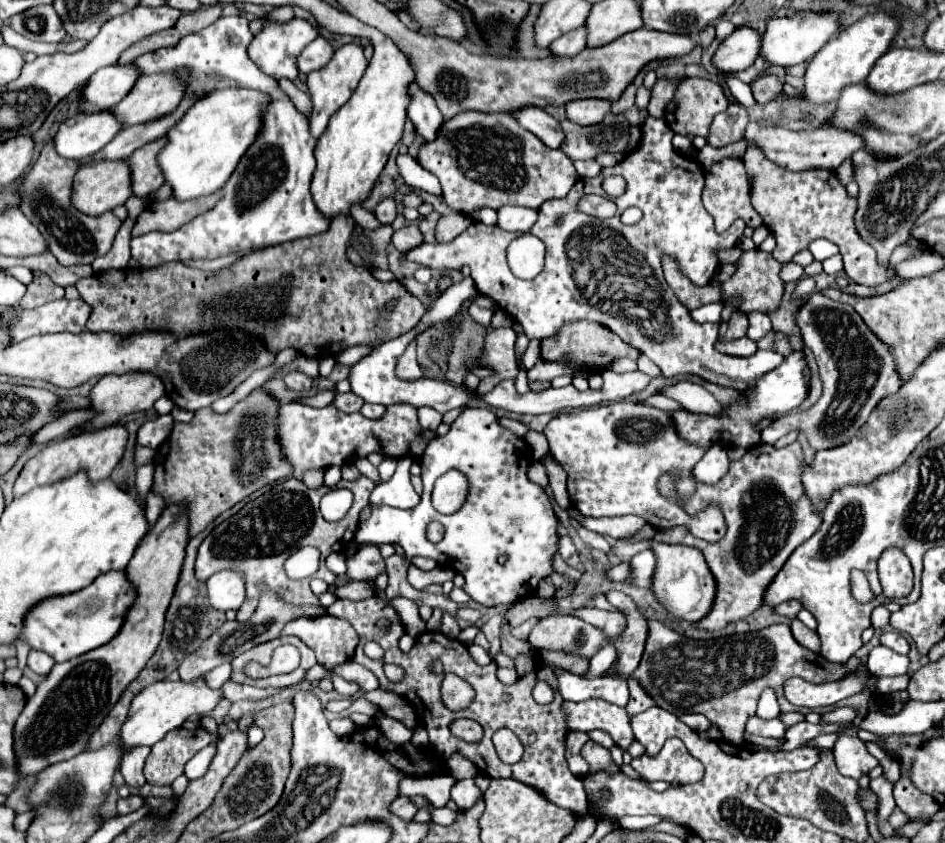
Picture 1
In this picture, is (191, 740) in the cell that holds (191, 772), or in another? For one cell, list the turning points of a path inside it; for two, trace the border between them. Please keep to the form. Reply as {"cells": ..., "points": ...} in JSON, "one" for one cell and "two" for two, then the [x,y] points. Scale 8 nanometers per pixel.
{"cells":"two","points":[[184,774],[185,765],[201,749],[204,749],[206,746],[209,746],[216,739]]}

